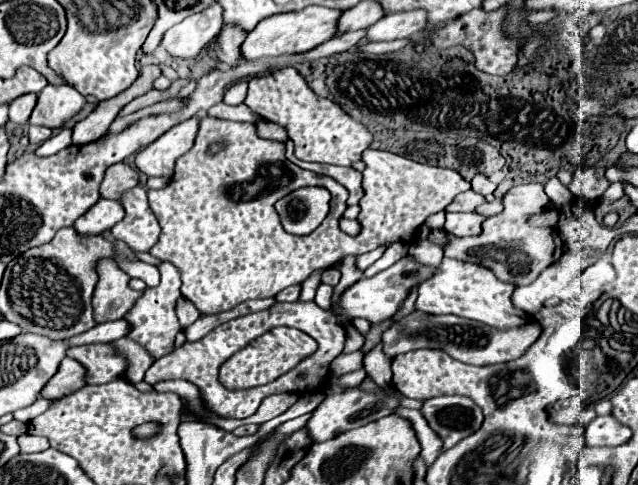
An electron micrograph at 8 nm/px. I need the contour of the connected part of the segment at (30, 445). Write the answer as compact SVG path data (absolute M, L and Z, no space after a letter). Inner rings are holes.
M20 435L18 437L18 445L20 445L20 453L36 453L36 451L44 451L48 449L48 439L44 437L36 437L36 435Z

